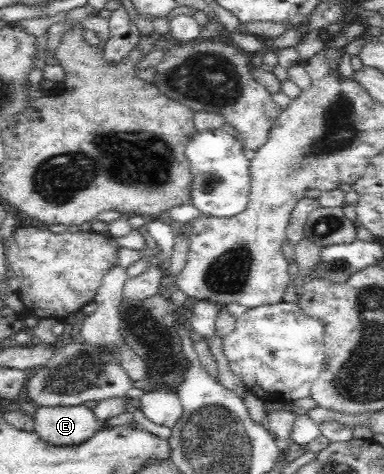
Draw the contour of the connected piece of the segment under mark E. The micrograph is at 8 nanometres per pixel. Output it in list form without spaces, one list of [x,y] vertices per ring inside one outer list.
[[[84,405],[40,406],[33,419],[35,435],[53,447],[80,446],[101,430],[95,414]]]

